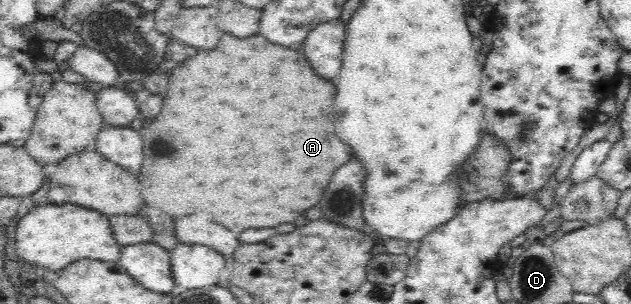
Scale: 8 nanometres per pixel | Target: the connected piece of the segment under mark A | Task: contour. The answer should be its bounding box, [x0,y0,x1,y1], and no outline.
[135,34,352,234]

